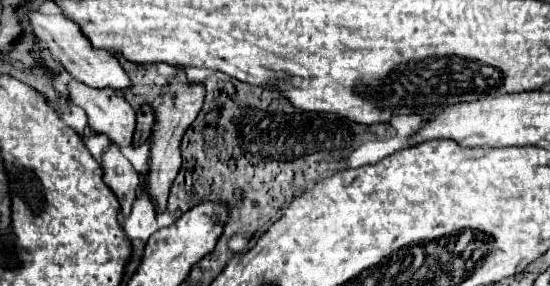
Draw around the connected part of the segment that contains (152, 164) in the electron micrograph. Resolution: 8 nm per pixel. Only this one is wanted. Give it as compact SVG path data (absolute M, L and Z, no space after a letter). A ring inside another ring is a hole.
M179 68L177 78L169 84L169 88L163 96L163 104L155 110L157 122L153 126L153 136L151 136L153 144L151 144L147 180L149 180L149 194L155 198L157 206L167 206L169 188L181 168L181 138L187 132L187 128L193 124L193 120L197 118L197 114L203 106L203 98L205 98L205 86L203 84L187 84L183 68Z

